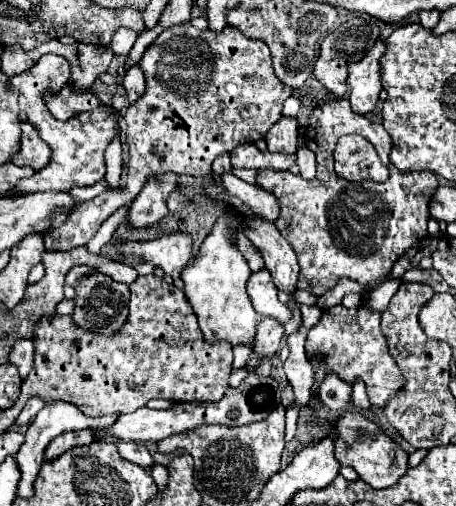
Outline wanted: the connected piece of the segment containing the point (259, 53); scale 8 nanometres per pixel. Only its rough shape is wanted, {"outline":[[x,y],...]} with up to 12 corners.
{"outline":[[182,23],[144,53],[128,179],[46,251],[86,245],[150,175],[206,177],[292,95],[270,49]]}

